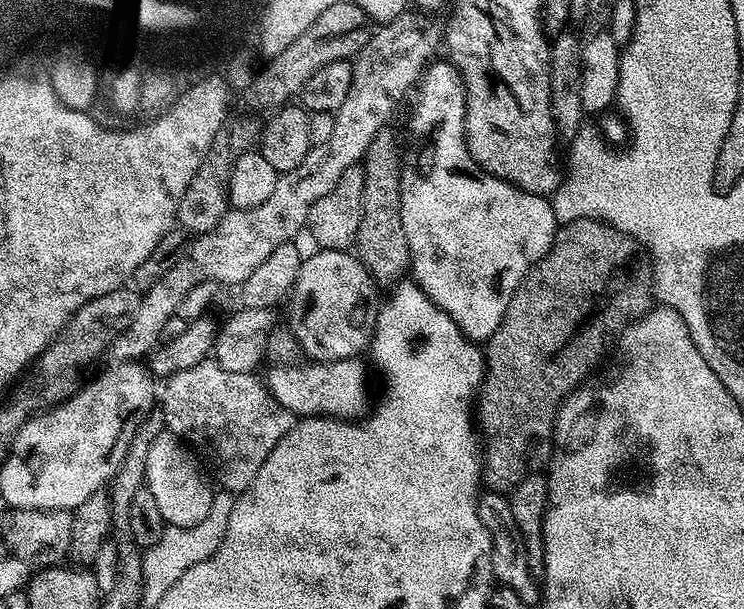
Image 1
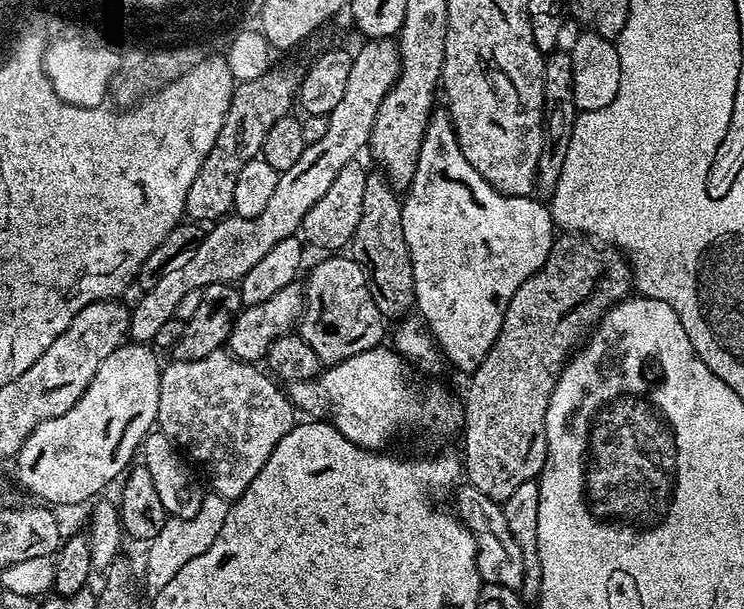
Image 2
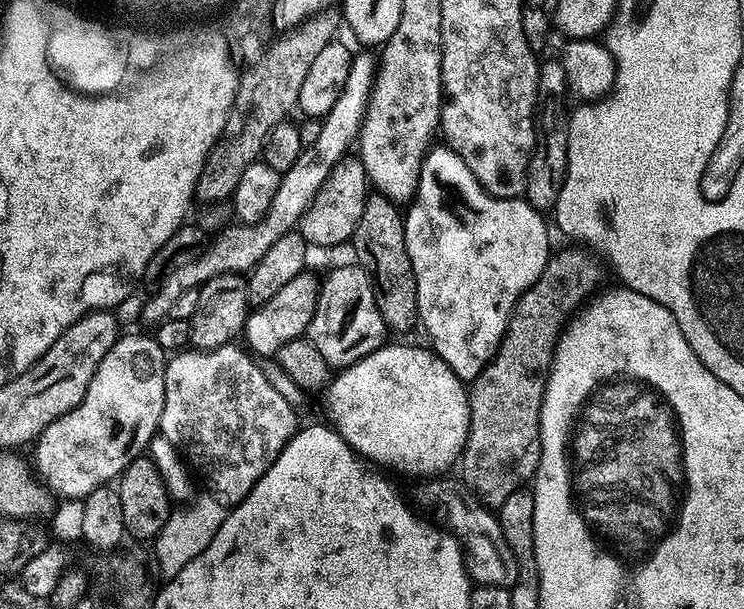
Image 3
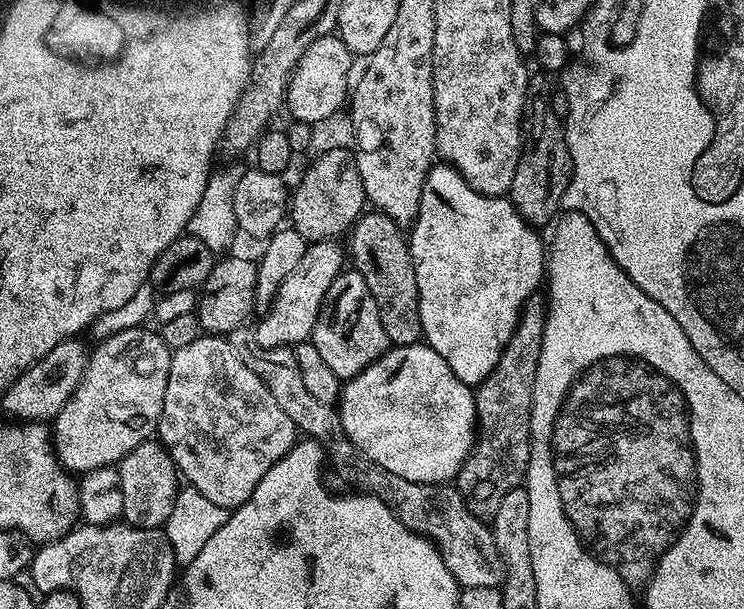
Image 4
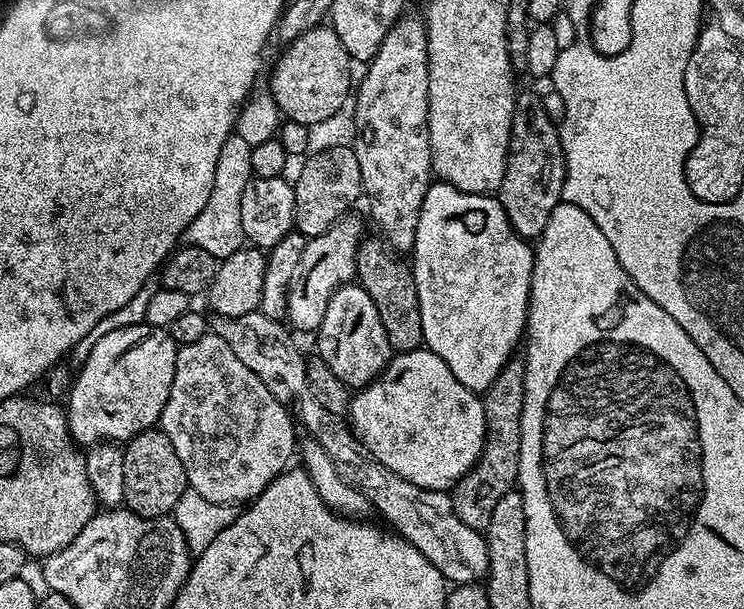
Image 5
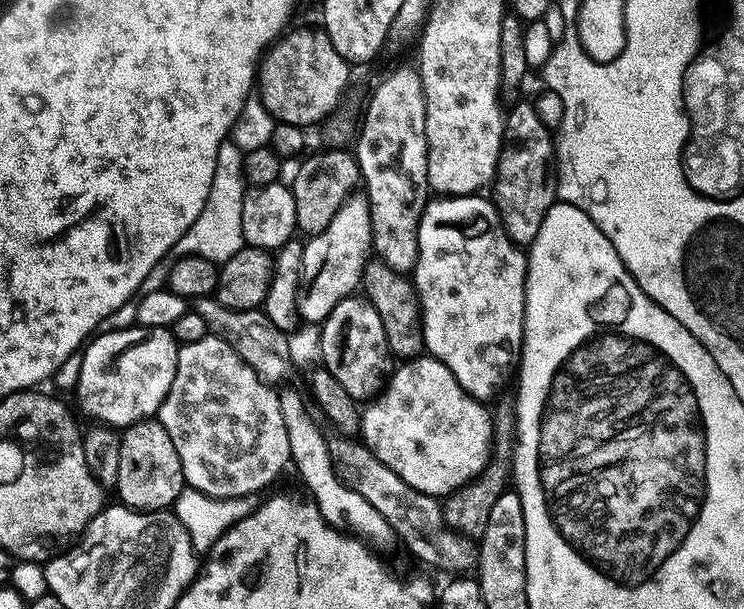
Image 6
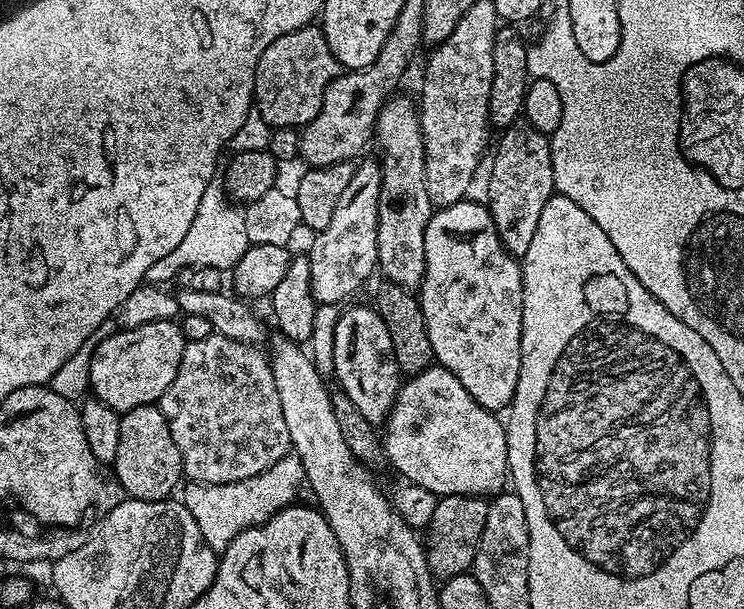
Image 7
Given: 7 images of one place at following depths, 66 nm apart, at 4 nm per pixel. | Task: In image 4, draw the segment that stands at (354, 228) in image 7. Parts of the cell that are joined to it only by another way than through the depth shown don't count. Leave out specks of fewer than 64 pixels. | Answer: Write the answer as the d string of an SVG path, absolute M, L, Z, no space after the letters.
M319 240L317 244L308 245L306 254L302 254L302 262L298 262L294 274L282 282L271 308L259 317L260 325L255 325L256 341L260 346L292 348L304 341L311 341L320 307L326 298L326 290L330 290L334 278L340 276L346 264L345 249L343 252L338 245L336 240Z

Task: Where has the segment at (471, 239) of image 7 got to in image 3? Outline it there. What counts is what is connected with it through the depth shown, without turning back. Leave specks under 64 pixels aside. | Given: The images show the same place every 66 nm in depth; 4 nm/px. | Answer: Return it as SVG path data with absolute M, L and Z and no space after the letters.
M436 146L429 151L422 162L416 194L407 208L404 241L416 275L419 323L422 328L424 324L432 339L432 351L444 359L460 380L470 382L491 362L504 337L513 306L526 289L538 282L548 264L548 224L540 217L541 209L527 200L497 200L489 194L478 178L470 174L470 166L447 146Z

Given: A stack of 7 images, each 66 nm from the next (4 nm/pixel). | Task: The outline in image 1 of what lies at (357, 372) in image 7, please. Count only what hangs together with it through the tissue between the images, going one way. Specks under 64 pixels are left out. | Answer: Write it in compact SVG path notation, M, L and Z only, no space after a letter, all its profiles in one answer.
M325 248L313 251L313 256L305 255L300 261L296 285L290 293L292 304L292 322L290 329L296 335L297 342L305 357L316 362L331 362L334 360L350 360L361 355L360 351L367 349L374 339L377 309L372 308L372 299L378 291L372 273L364 267L351 251L338 248Z

